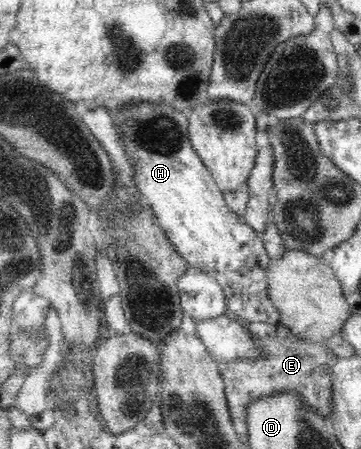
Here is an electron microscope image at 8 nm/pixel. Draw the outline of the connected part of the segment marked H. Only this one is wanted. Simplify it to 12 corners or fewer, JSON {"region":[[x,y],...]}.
{"region":[[162,102],[108,111],[134,182],[227,315],[276,323],[271,257]]}

